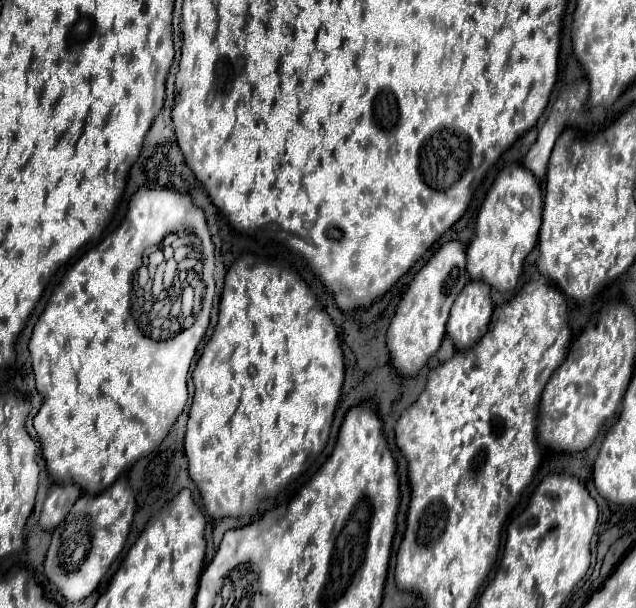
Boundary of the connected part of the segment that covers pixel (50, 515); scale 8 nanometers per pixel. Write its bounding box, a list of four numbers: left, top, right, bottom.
[40,485,80,529]

